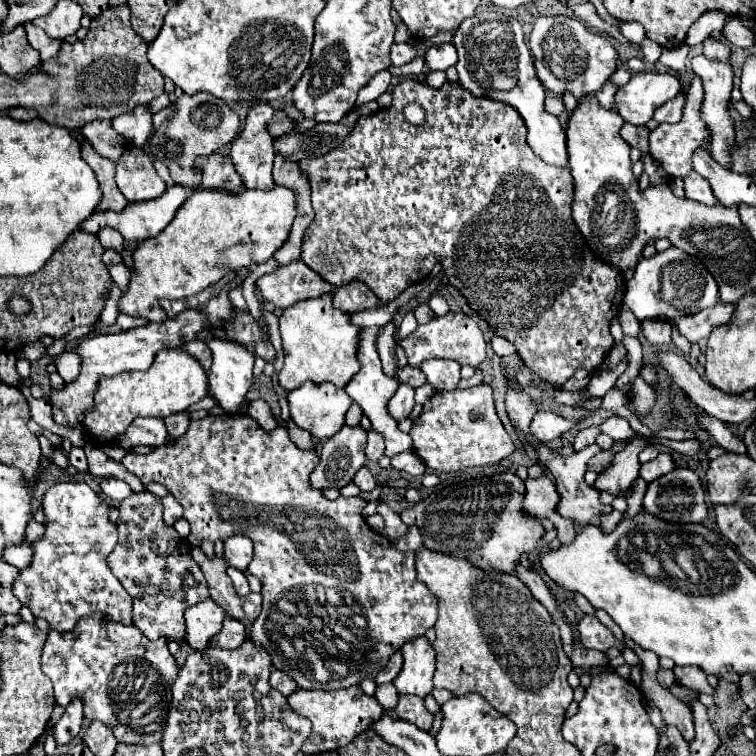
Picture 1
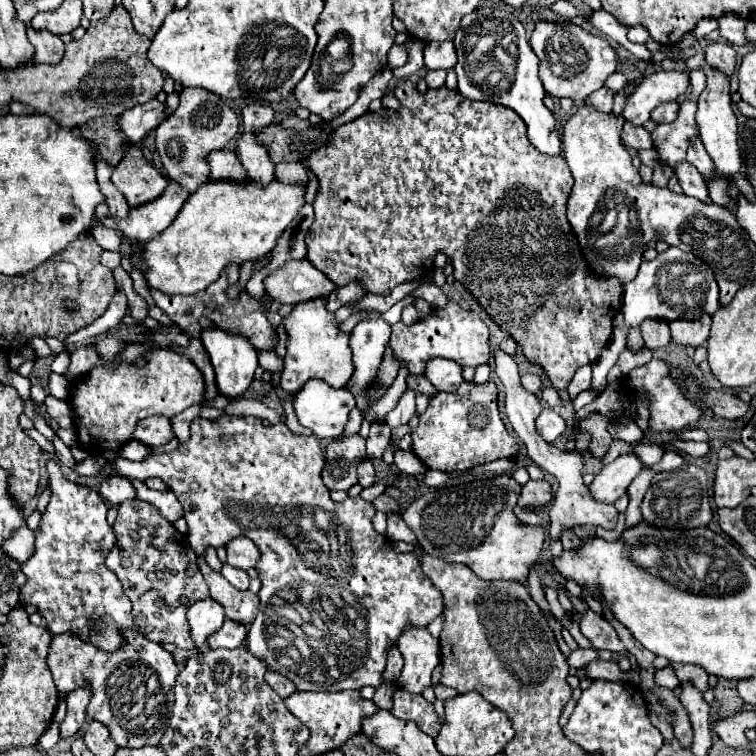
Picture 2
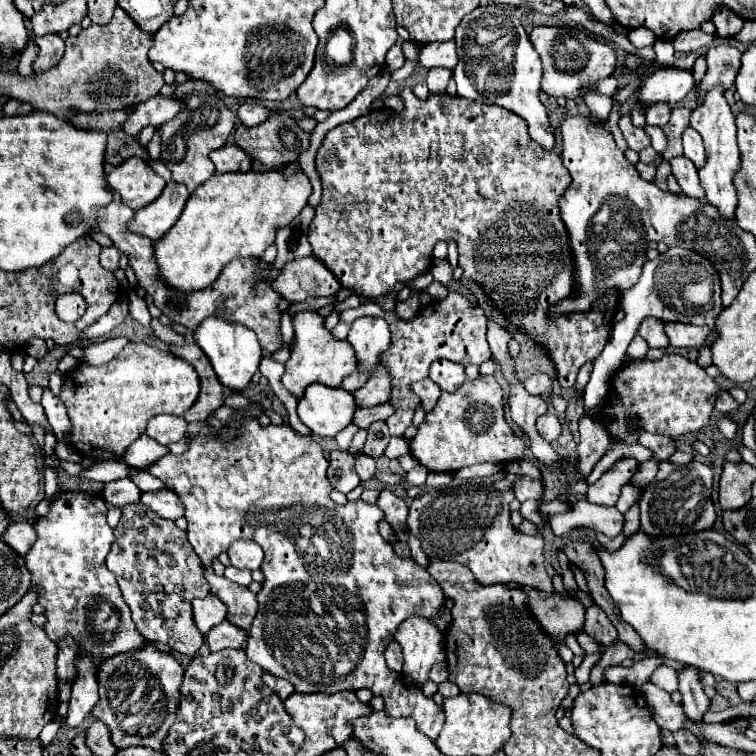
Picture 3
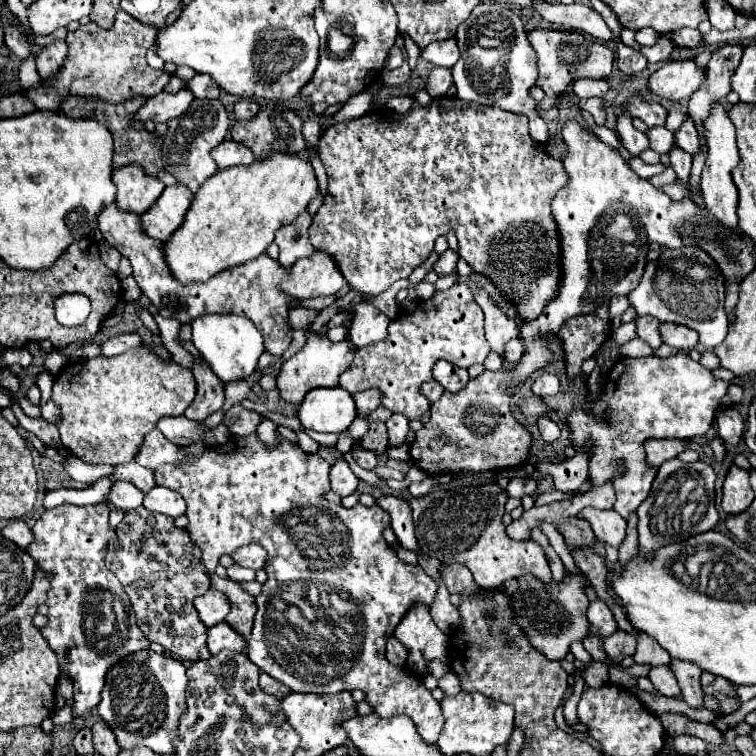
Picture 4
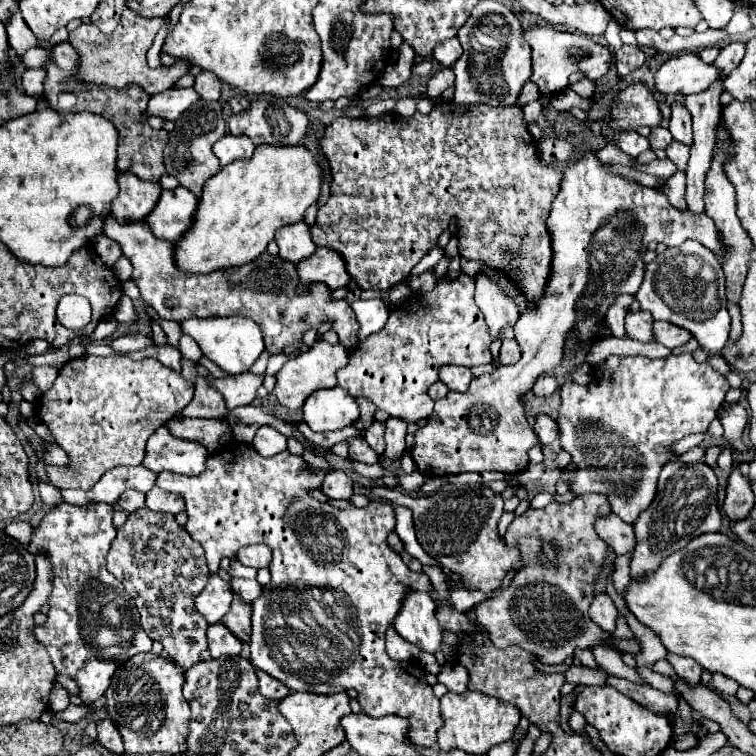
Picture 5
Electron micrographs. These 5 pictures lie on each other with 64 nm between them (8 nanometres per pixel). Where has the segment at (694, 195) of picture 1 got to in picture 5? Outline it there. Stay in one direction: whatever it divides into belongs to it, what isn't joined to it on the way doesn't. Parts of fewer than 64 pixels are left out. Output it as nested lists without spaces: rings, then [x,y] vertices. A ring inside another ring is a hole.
[[[672,140],[672,144],[666,148],[666,156],[668,156],[668,160],[672,160],[674,164],[676,164],[676,168],[678,170],[686,170],[686,166],[688,166],[688,156],[690,156],[690,150],[684,146],[684,144],[680,144],[680,142],[676,142],[676,140]]]

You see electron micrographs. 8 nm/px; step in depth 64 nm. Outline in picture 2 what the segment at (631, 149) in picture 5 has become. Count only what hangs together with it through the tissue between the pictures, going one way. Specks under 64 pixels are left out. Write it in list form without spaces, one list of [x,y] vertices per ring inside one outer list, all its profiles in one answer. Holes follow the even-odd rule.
[[[624,122],[622,140],[624,140],[630,148],[636,148],[636,150],[644,150],[644,148],[648,150],[648,148],[652,148],[650,132],[646,132],[642,126],[634,126],[634,124],[628,124],[628,122]]]

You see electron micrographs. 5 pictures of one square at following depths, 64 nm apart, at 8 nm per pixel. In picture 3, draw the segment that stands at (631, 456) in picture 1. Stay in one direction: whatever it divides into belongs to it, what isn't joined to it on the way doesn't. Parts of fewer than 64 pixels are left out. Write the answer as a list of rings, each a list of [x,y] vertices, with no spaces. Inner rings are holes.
[[[620,458],[612,468],[608,468],[600,480],[588,486],[588,500],[600,506],[614,506],[620,488],[630,482],[630,478],[638,472],[638,460],[634,458]]]

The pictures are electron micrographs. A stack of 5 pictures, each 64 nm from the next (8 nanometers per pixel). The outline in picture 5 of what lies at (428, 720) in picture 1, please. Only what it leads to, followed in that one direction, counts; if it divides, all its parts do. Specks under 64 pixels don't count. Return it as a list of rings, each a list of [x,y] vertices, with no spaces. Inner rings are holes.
[[[234,442],[218,452],[214,452],[212,456],[208,456],[208,468],[200,474],[200,476],[184,476],[184,474],[176,474],[176,472],[160,472],[158,478],[156,478],[158,486],[164,488],[164,490],[170,490],[170,492],[176,492],[176,494],[182,494],[182,498],[186,500],[186,514],[188,514],[188,522],[186,522],[186,530],[188,534],[198,540],[206,552],[206,562],[208,562],[208,570],[212,574],[216,574],[218,570],[218,564],[220,564],[220,558],[228,556],[232,558],[236,554],[238,548],[246,546],[246,544],[266,544],[270,550],[272,550],[272,562],[268,566],[270,570],[270,586],[268,586],[268,594],[266,594],[266,586],[264,586],[264,594],[260,598],[256,598],[252,602],[252,640],[250,640],[250,662],[258,668],[258,670],[264,670],[266,674],[270,674],[272,678],[280,680],[282,684],[286,684],[290,690],[294,692],[314,692],[314,694],[336,694],[336,692],[344,692],[344,690],[350,690],[354,688],[358,692],[358,702],[360,706],[364,708],[364,712],[368,716],[384,716],[384,714],[396,714],[396,716],[402,716],[402,718],[408,718],[410,720],[410,740],[418,746],[428,746],[428,748],[434,748],[436,746],[436,732],[438,728],[442,726],[442,716],[440,716],[440,708],[438,708],[438,698],[432,694],[432,686],[426,684],[420,674],[422,672],[408,672],[404,670],[404,666],[400,662],[392,662],[390,656],[386,654],[384,650],[384,634],[386,630],[394,624],[394,618],[396,614],[400,612],[402,608],[402,602],[406,598],[408,592],[424,592],[424,594],[430,594],[434,590],[432,582],[428,580],[428,576],[424,572],[412,572],[400,558],[400,554],[396,554],[388,542],[386,542],[386,536],[388,532],[394,530],[394,524],[396,524],[396,518],[394,518],[394,512],[392,512],[392,506],[386,504],[386,502],[380,502],[380,500],[372,500],[366,508],[350,508],[350,510],[340,510],[340,508],[334,508],[330,504],[324,504],[324,502],[318,502],[314,500],[312,496],[308,496],[308,492],[312,490],[320,490],[320,484],[322,484],[322,474],[318,478],[318,470],[312,470],[302,456],[296,456],[296,454],[290,454],[288,450],[276,454],[276,456],[270,456],[270,458],[262,458],[256,448],[252,444],[242,444],[242,442]],[[288,600],[296,600],[300,602],[300,612],[296,610],[290,610],[286,606]]]

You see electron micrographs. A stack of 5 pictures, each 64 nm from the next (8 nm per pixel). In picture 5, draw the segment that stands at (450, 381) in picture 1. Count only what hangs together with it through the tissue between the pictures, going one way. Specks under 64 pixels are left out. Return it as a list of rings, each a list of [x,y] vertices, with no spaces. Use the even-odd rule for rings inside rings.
[[[444,366],[440,368],[440,380],[448,386],[448,390],[464,392],[472,380],[472,372],[464,366]]]

